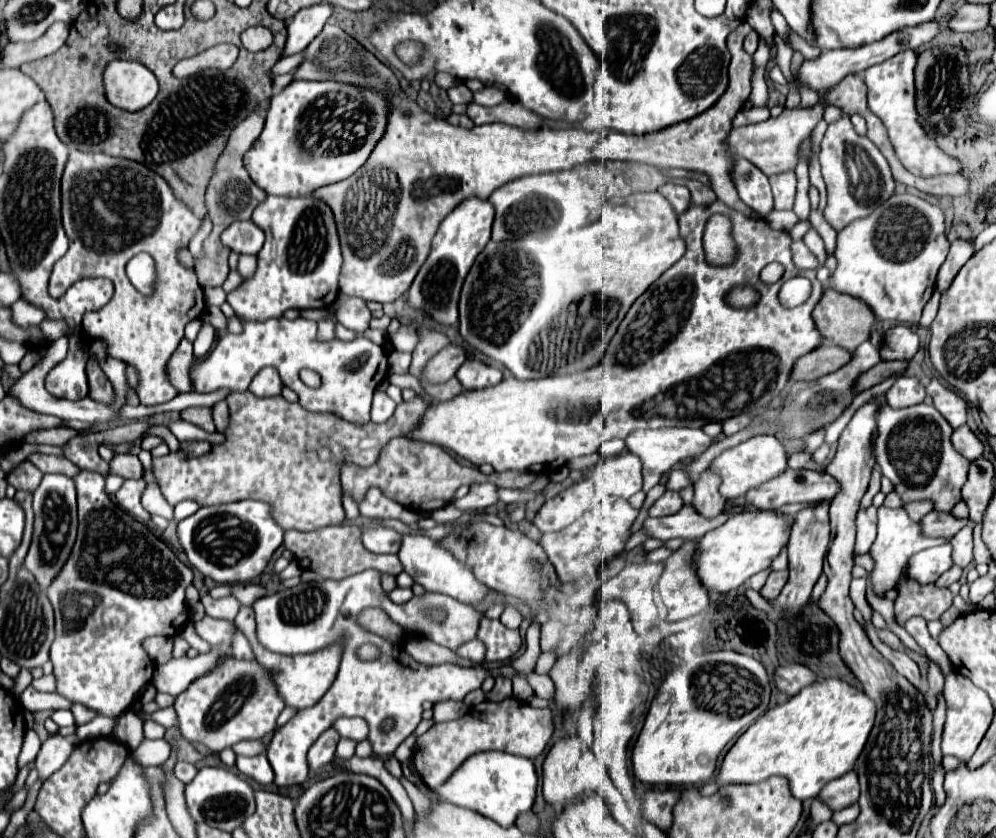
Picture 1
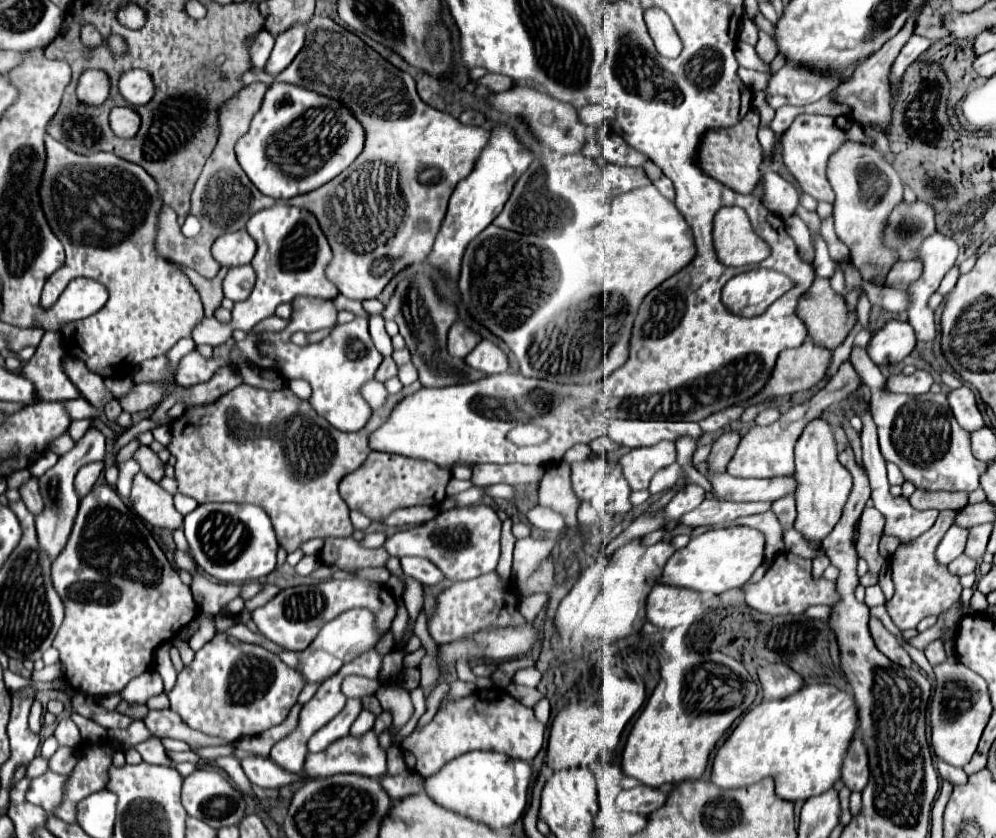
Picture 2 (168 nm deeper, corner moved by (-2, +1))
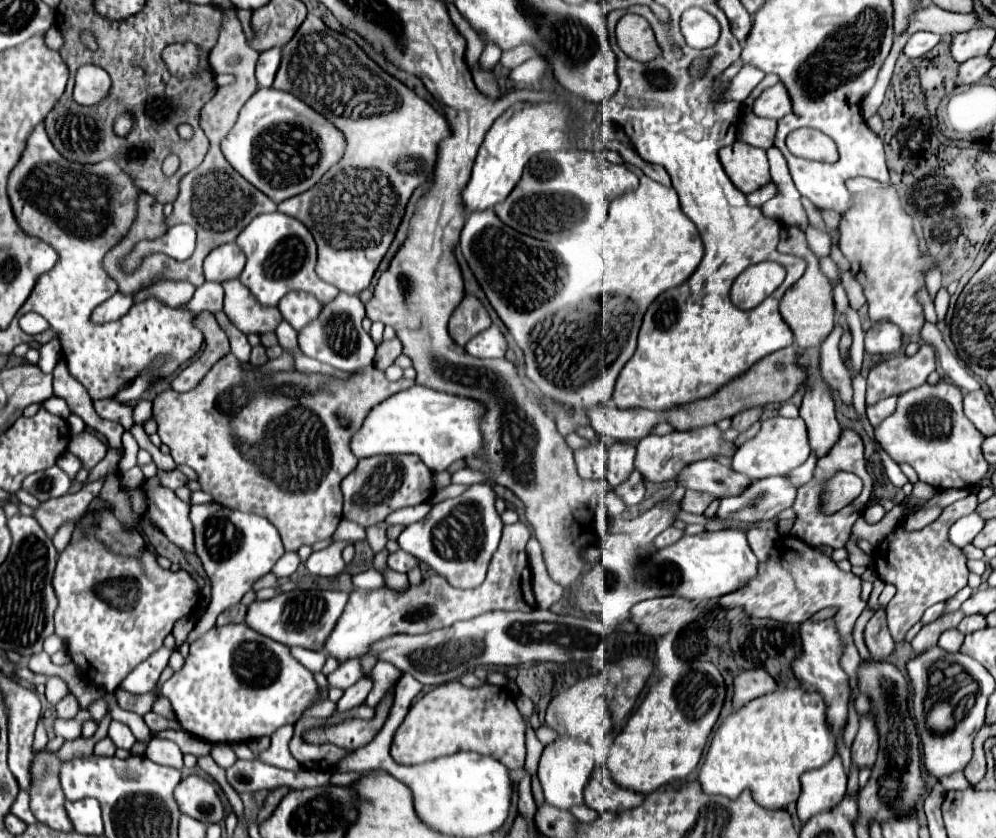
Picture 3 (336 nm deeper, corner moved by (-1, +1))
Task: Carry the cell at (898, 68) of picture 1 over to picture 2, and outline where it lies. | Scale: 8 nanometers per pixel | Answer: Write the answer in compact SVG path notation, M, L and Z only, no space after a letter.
M910 37L908 43L902 47L902 51L898 53L894 65L890 67L890 89L892 89L892 105L896 103L896 97L900 95L900 85L902 85L902 77L908 69L910 63L914 63L928 47L932 45L930 39L926 37Z

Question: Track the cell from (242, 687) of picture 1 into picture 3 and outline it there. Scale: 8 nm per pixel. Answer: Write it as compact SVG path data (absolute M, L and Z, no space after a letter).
M247 623L213 627L205 637L191 643L191 653L185 659L185 665L163 683L159 693L171 701L181 727L209 743L245 743L255 737L271 735L283 725L293 725L319 701L319 685L313 673L291 655L291 649L253 631Z

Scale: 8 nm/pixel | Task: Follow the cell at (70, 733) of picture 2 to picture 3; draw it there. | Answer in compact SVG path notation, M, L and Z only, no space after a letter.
M67 693L67 695L55 705L55 713L57 713L57 717L61 717L61 719L71 719L71 717L77 715L77 711L79 711L79 703L77 703L77 699L75 699L73 693Z

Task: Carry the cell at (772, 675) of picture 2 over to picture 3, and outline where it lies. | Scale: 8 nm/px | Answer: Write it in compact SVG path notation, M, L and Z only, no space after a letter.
M761 669L739 671L733 679L733 709L743 707L755 697L771 693L773 689L777 689L777 683L773 681L773 677L769 677L769 673Z

